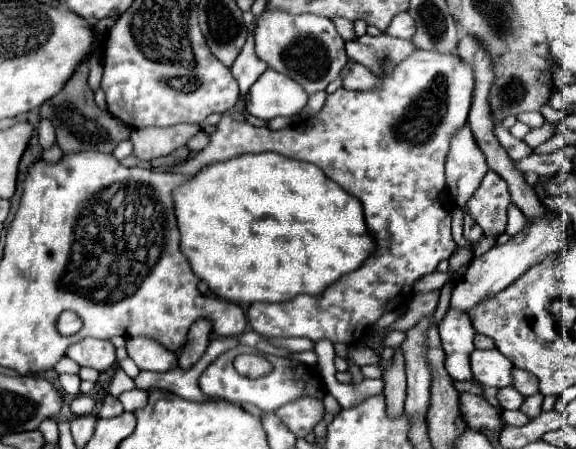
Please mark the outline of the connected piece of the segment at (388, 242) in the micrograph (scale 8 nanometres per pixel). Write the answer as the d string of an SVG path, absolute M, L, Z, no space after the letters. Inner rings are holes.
M419 50L419 52L413 52L413 56L409 56L409 60L403 60L401 64L397 64L397 68L393 68L393 72L389 76L381 76L381 86L379 88L373 88L373 90L335 90L333 94L327 96L325 100L325 106L321 108L321 112L317 112L313 118L309 118L307 122L300 124L295 128L283 128L283 130L269 130L269 128L255 128L255 126L249 126L245 122L237 122L232 118L234 109L242 109L245 106L245 100L239 97L237 103L223 113L222 119L217 124L217 128L209 134L209 144L197 154L193 156L191 160L179 164L179 166L171 166L167 172L177 172L177 174L195 174L201 166L205 164L213 164L213 162L219 162L219 160L229 160L233 156L239 156L239 154L245 154L245 152L265 152L265 150L271 150L271 152L277 152L277 154L283 154L287 158L293 158L293 160L303 160L303 162L311 162L315 166L319 166L327 178L331 178L333 182L337 182L345 192L357 196L363 204L363 210L365 210L365 224L367 224L367 230L369 234L375 238L375 250L363 264L361 268L357 268L355 272L351 274L345 274L341 276L341 280L337 280L337 284L331 284L329 288L325 288L325 292L321 296L297 296L297 300L289 300L289 304L251 304L247 308L247 318L249 318L249 326L257 332L257 334L263 334L263 336L281 336L281 338L289 338L289 336L301 336L301 338L309 338L313 342L317 340L331 340L333 344L353 344L357 340L351 340L355 338L353 334L355 332L365 332L371 324L375 324L385 312L391 312L391 310L397 310L401 306L405 306L409 302L407 296L411 296L411 288L413 288L413 282L429 272L435 272L437 270L437 264L441 260L447 260L455 250L457 250L457 244L453 242L453 236L451 236L451 208L449 208L449 202L447 202L447 190L445 190L445 160L447 160L447 154L449 154L449 144L451 144L451 138L457 130L461 130L467 122L467 112L469 112L469 106L471 106L471 96L473 96L473 86L475 86L475 80L473 80L473 72L467 64L463 64L459 60L457 54L435 54L435 52L425 52L425 50Z

